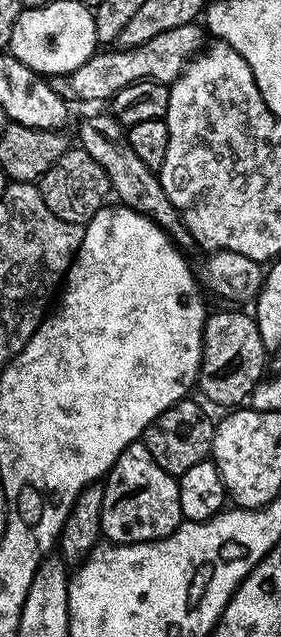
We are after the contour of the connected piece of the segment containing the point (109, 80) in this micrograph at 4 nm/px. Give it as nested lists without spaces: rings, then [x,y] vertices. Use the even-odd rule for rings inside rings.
[[[199,22],[178,25],[178,29],[158,33],[158,37],[146,41],[146,45],[97,50],[96,54],[90,56],[78,69],[74,69],[68,75],[53,75],[50,82],[54,93],[58,93],[65,101],[85,99],[88,103],[94,102],[95,99],[111,100],[112,96],[126,89],[126,85],[143,79],[153,79],[171,85],[180,78],[188,64],[204,50],[204,35],[206,36],[205,28]]]

